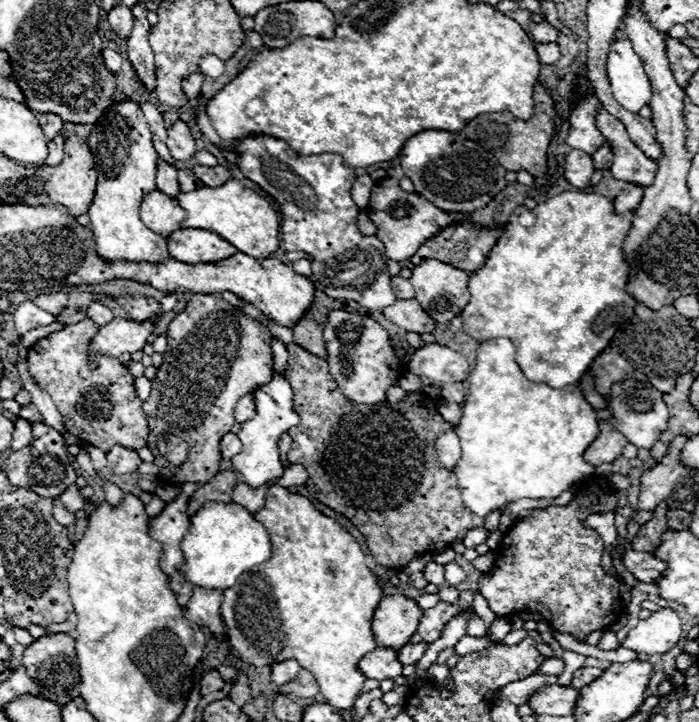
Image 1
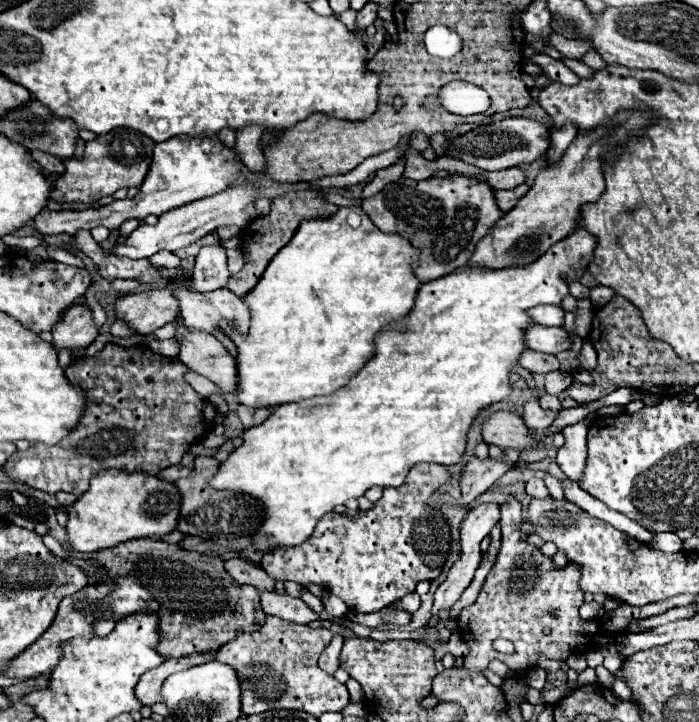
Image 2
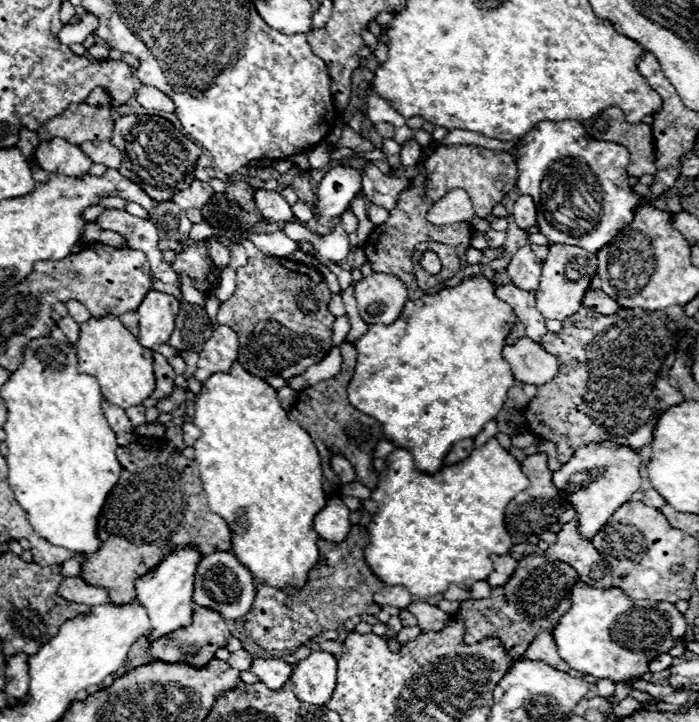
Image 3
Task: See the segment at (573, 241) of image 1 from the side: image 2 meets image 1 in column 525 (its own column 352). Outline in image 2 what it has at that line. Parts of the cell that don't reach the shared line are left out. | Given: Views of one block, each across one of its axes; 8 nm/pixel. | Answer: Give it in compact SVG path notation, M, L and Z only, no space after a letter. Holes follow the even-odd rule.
M342 206L326 220L304 220L304 224L296 230L296 236L270 260L258 284L242 298L250 310L248 334L244 336L234 332L226 320L220 322L224 334L238 350L236 400L254 410L278 408L304 398L332 394L342 388L348 378L356 374L374 354L372 340L378 330L382 330L386 322L404 318L412 310L414 296L420 288L410 266L414 260L416 248L408 240L380 232L360 208ZM352 210L362 216L362 224L358 228L352 228L346 222L346 216Z

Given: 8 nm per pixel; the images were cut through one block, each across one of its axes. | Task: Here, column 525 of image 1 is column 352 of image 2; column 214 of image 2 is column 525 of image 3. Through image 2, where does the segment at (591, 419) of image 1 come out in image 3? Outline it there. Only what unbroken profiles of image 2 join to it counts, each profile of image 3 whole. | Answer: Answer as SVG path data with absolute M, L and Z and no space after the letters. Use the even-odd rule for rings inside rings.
M496 438L488 440L484 448L474 448L472 454L452 466L444 466L436 474L424 474L414 466L414 458L406 448L396 448L386 456L388 468L378 488L372 492L372 500L378 506L378 514L368 524L370 544L364 550L368 566L386 586L406 586L412 596L434 596L448 590L450 584L470 588L478 580L486 580L492 572L490 554L504 556L512 550L512 538L504 524L506 504L524 488L528 488L528 476L522 472L520 462L506 452Z

